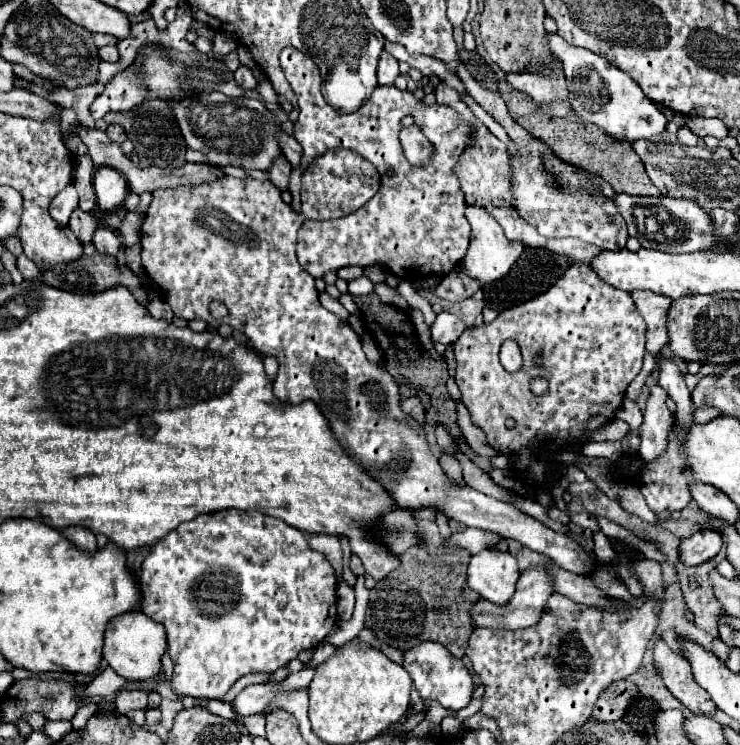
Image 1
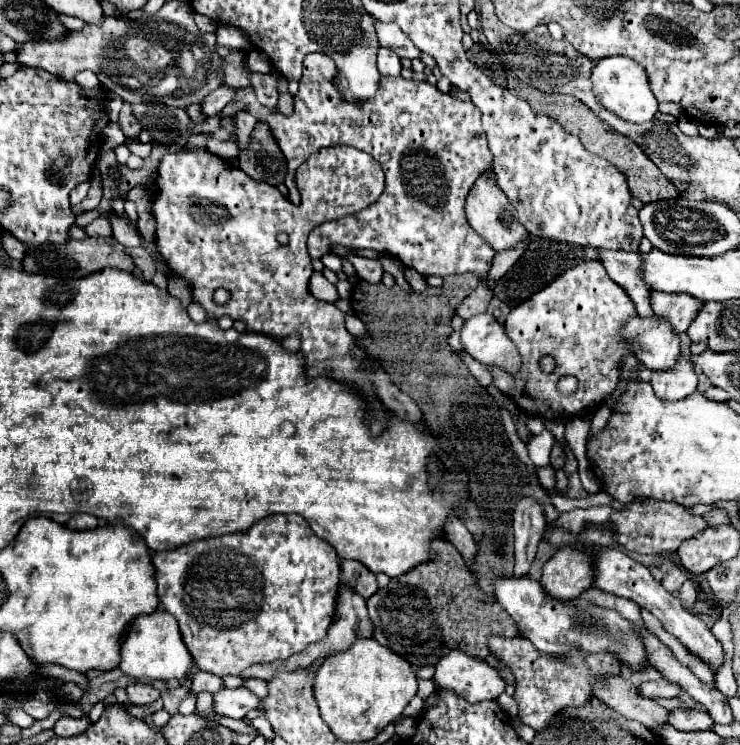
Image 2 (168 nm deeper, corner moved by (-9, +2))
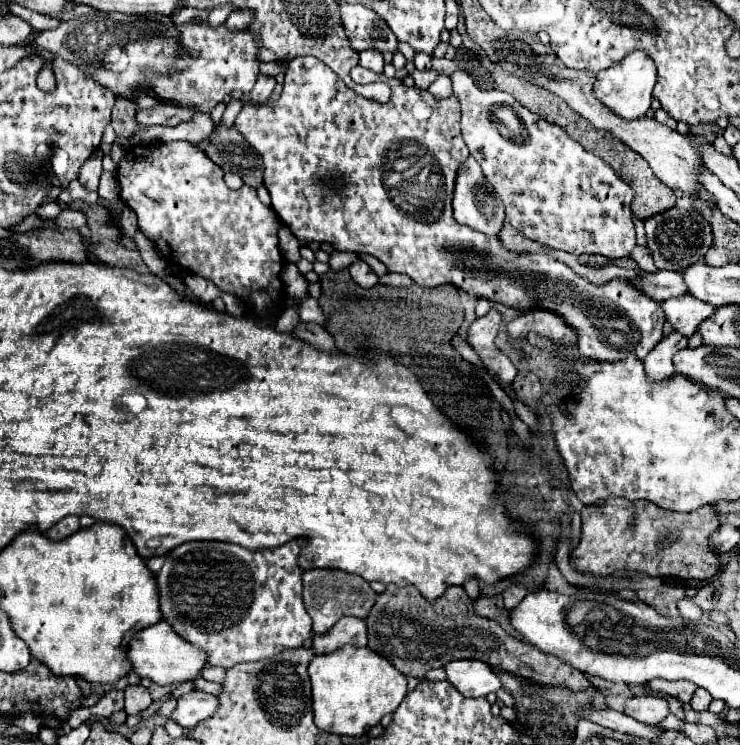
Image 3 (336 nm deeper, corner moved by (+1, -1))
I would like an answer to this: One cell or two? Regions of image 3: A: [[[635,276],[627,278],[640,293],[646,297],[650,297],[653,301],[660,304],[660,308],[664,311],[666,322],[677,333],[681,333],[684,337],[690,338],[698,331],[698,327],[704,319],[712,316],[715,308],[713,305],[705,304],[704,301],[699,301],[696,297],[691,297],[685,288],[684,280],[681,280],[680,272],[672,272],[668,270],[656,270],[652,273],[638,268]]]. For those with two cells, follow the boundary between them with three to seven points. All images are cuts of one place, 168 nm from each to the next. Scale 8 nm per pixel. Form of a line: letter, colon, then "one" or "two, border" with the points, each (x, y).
A: two, border (687, 292), (665, 298), (659, 302)

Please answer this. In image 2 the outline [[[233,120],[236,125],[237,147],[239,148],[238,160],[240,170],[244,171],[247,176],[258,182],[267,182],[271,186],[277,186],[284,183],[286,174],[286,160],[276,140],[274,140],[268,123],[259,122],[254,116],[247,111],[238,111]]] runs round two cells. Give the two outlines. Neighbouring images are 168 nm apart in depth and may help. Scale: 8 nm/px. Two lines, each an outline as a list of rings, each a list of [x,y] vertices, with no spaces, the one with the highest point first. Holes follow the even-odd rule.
[[[241,110],[235,114],[233,120],[235,121],[237,130],[237,147],[248,148],[250,145],[250,136],[252,136],[251,133],[257,122],[259,122],[258,119],[247,111]]]
[[[257,122],[251,135],[248,148],[239,148],[237,163],[240,170],[250,178],[267,182],[271,186],[284,183],[286,160],[269,130],[268,123]]]

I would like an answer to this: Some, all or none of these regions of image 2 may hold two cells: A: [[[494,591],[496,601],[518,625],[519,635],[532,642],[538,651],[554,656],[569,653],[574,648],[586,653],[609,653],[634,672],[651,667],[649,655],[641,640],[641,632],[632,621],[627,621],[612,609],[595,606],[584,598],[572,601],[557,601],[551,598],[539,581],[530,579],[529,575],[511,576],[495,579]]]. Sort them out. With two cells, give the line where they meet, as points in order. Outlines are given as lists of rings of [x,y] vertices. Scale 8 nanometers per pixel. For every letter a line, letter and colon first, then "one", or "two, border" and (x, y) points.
A: one

